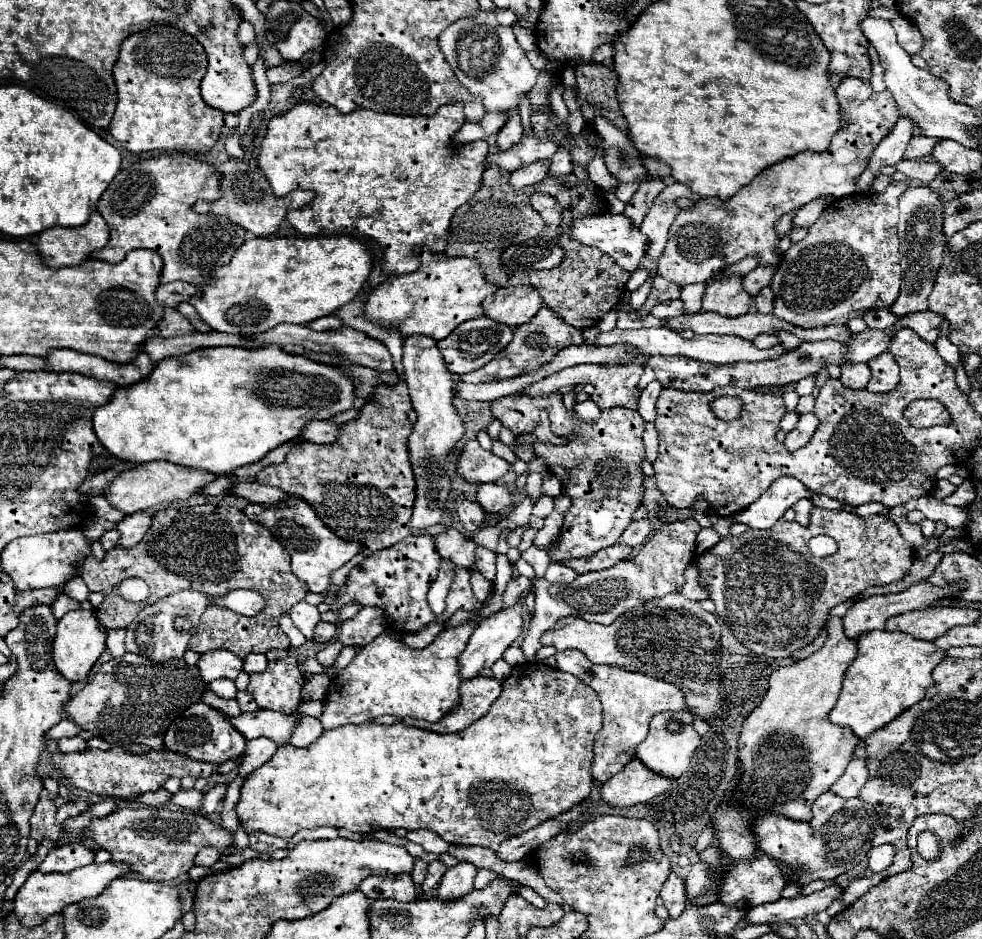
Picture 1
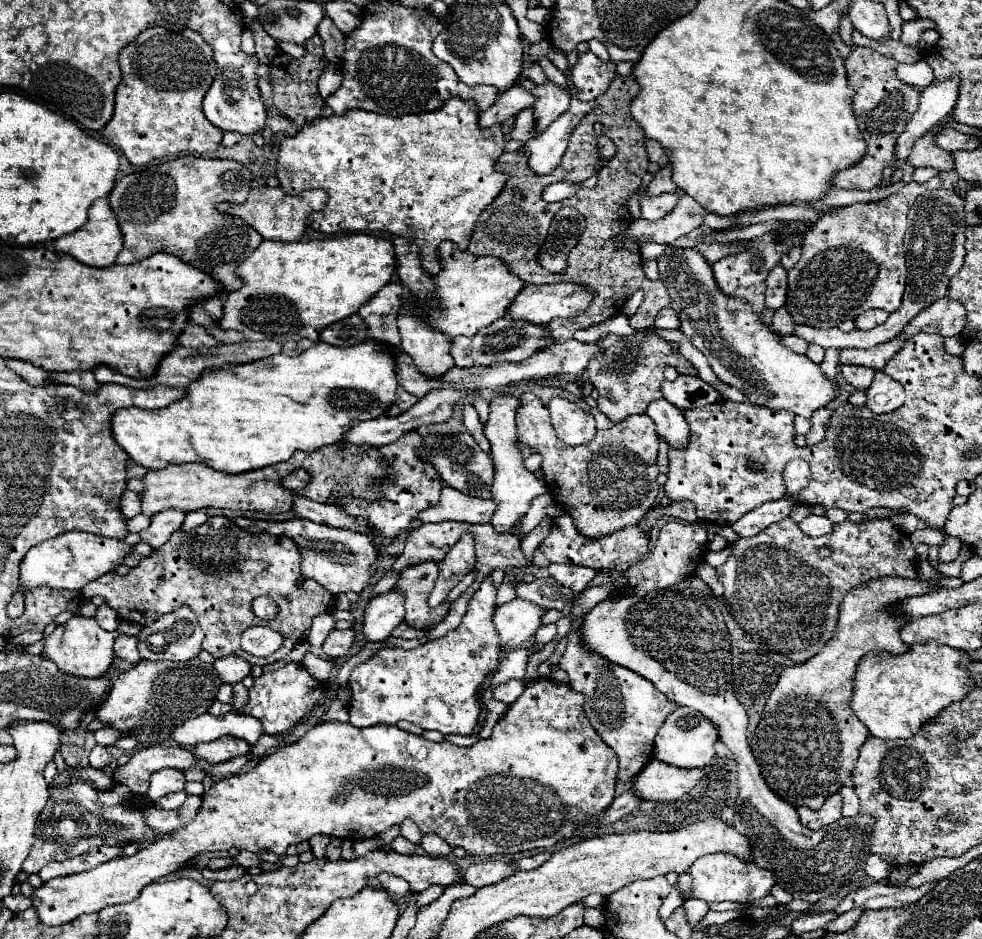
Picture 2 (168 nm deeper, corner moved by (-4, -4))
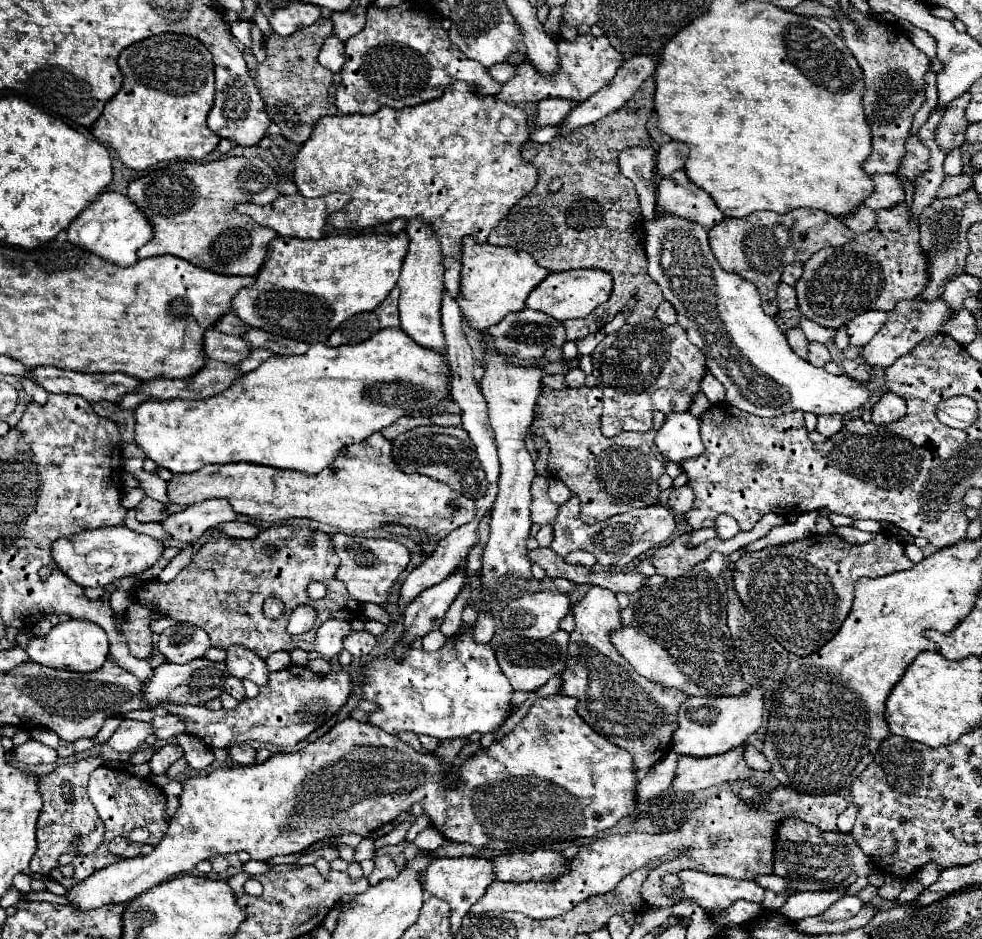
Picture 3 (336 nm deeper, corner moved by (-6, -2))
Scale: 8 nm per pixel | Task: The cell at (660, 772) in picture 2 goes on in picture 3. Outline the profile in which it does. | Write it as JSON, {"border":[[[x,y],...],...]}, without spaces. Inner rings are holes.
{"border":[[[739,745],[727,753],[713,757],[689,757],[683,755],[679,759],[677,777],[673,787],[677,791],[699,791],[725,781],[749,781],[753,777],[753,769],[745,763],[745,747]]]}

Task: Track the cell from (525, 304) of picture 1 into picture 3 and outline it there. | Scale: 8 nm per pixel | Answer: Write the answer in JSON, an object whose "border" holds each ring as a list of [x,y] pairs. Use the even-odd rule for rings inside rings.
{"border":[[[571,269],[571,271],[563,271],[563,273],[551,273],[549,277],[545,277],[535,291],[531,291],[529,299],[527,299],[527,307],[535,309],[535,311],[543,311],[559,321],[567,321],[567,319],[579,319],[579,317],[587,317],[595,307],[603,305],[613,291],[613,279],[607,271],[603,269]]]}

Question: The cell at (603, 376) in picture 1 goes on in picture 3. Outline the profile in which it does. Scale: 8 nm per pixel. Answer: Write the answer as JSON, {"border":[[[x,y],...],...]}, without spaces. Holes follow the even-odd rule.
{"border":[[[657,319],[641,323],[641,325],[623,325],[617,333],[607,335],[593,351],[593,375],[597,385],[603,389],[603,417],[601,417],[601,433],[605,437],[615,437],[621,431],[649,431],[653,427],[653,413],[683,413],[691,407],[695,393],[699,391],[699,383],[707,369],[701,369],[701,351],[687,339],[685,329],[675,325],[663,325]]]}

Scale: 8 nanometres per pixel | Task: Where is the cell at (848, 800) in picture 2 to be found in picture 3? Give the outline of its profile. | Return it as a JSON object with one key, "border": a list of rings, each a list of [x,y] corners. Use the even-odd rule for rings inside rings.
{"border":[[[851,803],[851,805],[837,817],[837,829],[839,829],[841,833],[851,831],[853,825],[855,825],[855,815],[857,815],[857,807],[853,807],[853,803]]]}

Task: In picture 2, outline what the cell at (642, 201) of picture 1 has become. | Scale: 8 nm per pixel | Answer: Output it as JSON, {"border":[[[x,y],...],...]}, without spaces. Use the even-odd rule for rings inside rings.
{"border":[[[663,167],[655,173],[653,181],[649,183],[649,187],[645,189],[645,193],[649,193],[649,197],[657,197],[661,193],[669,193],[669,191],[677,191],[677,185],[673,185],[671,181],[671,167]]]}

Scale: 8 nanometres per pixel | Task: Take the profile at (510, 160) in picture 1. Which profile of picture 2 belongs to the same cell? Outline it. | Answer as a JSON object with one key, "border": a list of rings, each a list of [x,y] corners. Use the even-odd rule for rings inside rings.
{"border":[[[551,81],[537,85],[533,95],[537,97],[535,105],[531,107],[535,113],[535,135],[541,135],[561,113],[565,113],[565,109],[569,109],[571,95],[555,87]]]}

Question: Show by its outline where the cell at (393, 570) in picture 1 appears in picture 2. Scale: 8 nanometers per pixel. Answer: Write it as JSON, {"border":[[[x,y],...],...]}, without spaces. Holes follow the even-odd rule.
{"border":[[[435,561],[409,565],[399,571],[399,581],[393,589],[401,591],[405,597],[405,623],[407,625],[427,631],[433,625],[437,625],[451,609],[453,605],[451,601],[445,601],[435,609],[427,605],[427,599],[429,599],[429,593],[433,591],[435,581],[437,581]]]}

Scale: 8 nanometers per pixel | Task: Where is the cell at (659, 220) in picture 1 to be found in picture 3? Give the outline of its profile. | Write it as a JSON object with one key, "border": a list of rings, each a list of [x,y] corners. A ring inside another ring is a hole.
{"border":[[[629,147],[619,153],[619,169],[625,177],[635,183],[639,203],[643,209],[645,221],[655,215],[655,187],[651,185],[653,169],[655,169],[655,149],[653,147]]]}

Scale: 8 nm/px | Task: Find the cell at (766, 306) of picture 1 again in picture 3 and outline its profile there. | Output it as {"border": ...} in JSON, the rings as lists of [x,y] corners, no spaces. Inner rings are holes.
{"border":[[[799,327],[787,331],[787,341],[789,341],[791,349],[793,349],[801,359],[807,359],[807,353],[809,353],[809,341],[807,341],[807,337],[803,335],[803,331],[801,331]]]}

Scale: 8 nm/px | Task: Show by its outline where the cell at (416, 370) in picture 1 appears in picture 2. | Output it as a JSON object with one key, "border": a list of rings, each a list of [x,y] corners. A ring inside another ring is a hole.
{"border":[[[409,303],[401,309],[397,323],[401,333],[401,349],[413,359],[413,365],[423,377],[445,377],[445,373],[455,367],[449,353],[449,339],[427,327],[417,317],[415,309],[409,309]]]}

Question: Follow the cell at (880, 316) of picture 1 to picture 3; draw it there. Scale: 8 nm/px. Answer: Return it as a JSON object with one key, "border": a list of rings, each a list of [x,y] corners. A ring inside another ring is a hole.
{"border":[[[867,311],[863,315],[857,315],[855,319],[851,319],[851,323],[847,323],[849,343],[857,347],[867,345],[873,339],[873,335],[883,327],[885,321],[887,321],[885,311]]]}

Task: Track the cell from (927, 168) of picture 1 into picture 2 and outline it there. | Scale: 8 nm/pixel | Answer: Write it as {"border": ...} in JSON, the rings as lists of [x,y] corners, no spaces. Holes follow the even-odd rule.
{"border":[[[925,133],[921,139],[915,141],[911,155],[907,157],[907,163],[917,167],[931,167],[937,171],[951,171],[953,169],[953,155],[949,151],[943,151],[935,145],[935,133]]]}

